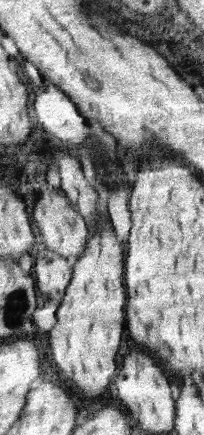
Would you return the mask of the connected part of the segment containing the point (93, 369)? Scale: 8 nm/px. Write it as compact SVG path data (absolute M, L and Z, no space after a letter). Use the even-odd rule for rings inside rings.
M108 217L105 224L100 224L97 232L92 233L89 237L89 243L86 246L86 253L72 264L73 278L68 286L65 298L61 301L57 311L57 322L52 330L49 331L49 343L53 361L56 363L62 380L72 385L76 397L80 399L100 397L108 391L108 385L113 383L112 375L116 375L118 363L118 351L120 343L124 341L124 321L126 319L126 297L127 287L124 285L124 247L119 240L117 231Z

